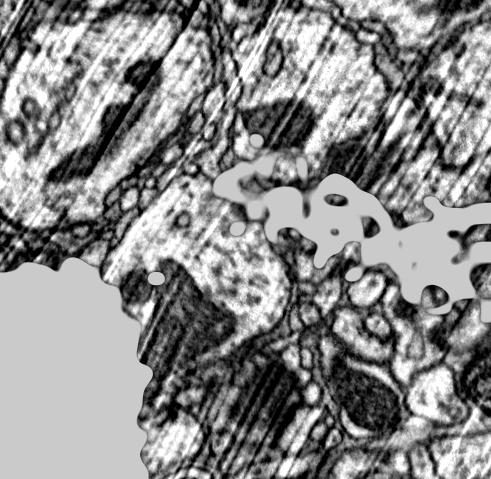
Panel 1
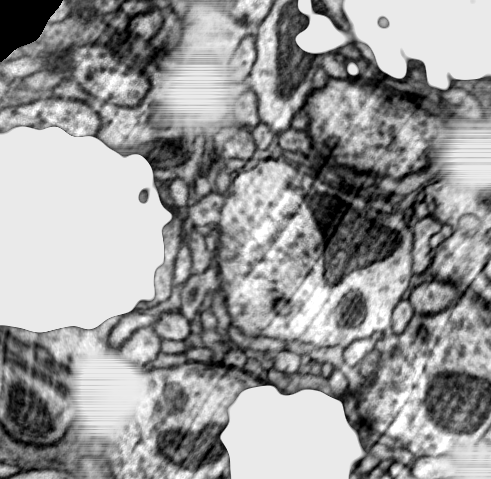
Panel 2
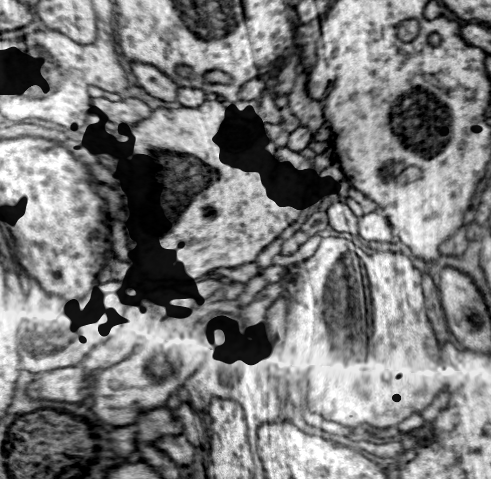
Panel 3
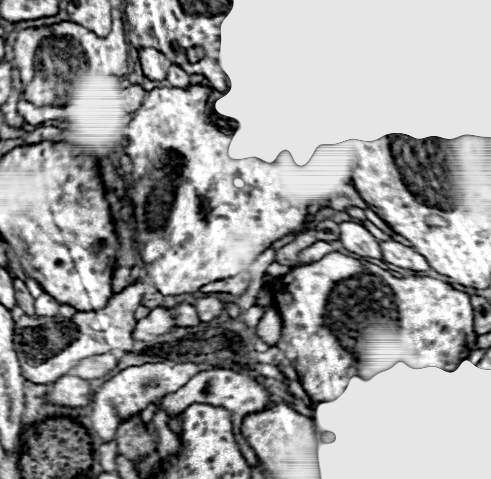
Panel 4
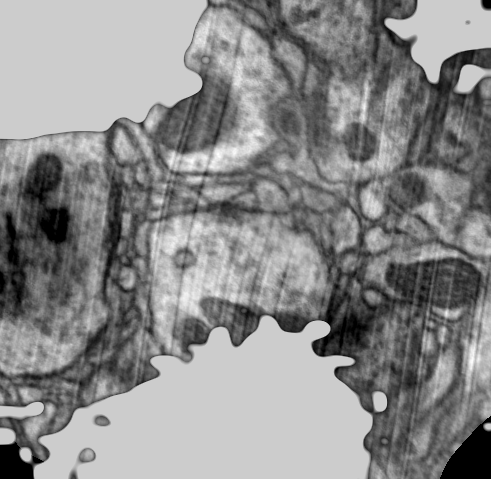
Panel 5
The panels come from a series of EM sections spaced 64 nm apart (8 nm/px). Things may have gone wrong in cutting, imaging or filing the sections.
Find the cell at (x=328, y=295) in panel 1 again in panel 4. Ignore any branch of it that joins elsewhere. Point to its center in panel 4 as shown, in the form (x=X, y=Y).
(x=186, y=316)

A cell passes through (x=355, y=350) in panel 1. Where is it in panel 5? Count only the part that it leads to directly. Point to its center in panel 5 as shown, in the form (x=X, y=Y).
(x=375, y=239)

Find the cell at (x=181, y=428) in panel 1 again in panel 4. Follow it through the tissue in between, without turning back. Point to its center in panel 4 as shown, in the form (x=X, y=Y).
(x=67, y=70)

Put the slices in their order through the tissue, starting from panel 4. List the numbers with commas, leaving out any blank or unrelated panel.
4, 3, 2, 5, 1

